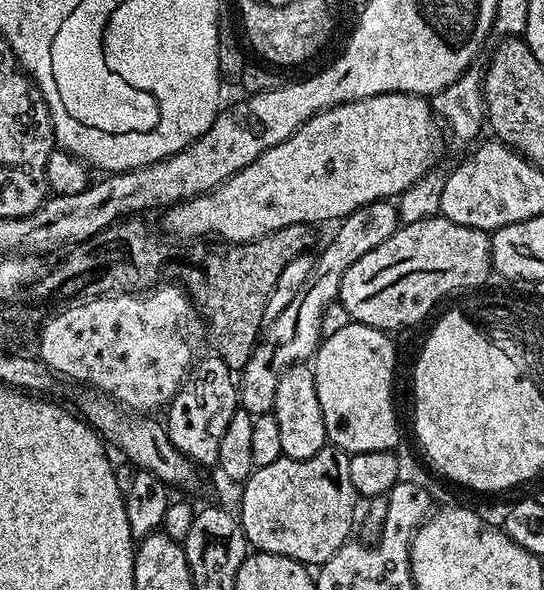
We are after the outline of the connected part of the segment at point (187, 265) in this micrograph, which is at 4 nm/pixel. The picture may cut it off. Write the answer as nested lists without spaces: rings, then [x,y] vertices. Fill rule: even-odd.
[[[305,223],[288,225],[250,243],[229,244],[225,248],[227,251],[209,251],[206,247],[198,247],[202,245],[186,245],[178,255],[179,260],[171,261],[171,269],[182,278],[181,286],[204,320],[208,343],[210,339],[214,346],[213,354],[224,360],[231,371],[241,372],[252,356],[266,319],[268,297],[272,297],[276,281],[280,281],[284,265],[311,250],[314,235],[310,231],[313,230]]]

